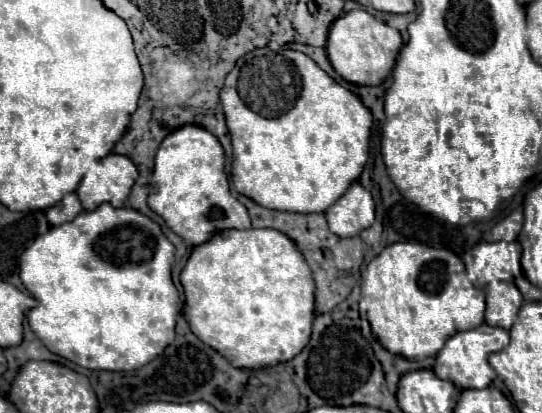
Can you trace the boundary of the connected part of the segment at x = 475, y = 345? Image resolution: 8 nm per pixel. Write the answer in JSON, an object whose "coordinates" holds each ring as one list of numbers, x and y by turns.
{"coordinates":[[481,324,479,328,457,332,455,336,451,336,447,340,443,350,437,354,433,372,441,380,449,380,451,384,455,384,455,388,459,388,459,390,487,388,495,378,495,370,489,366,487,358,489,358,489,354,503,350,507,344,509,344,509,332,503,328,489,326,489,324]]}

